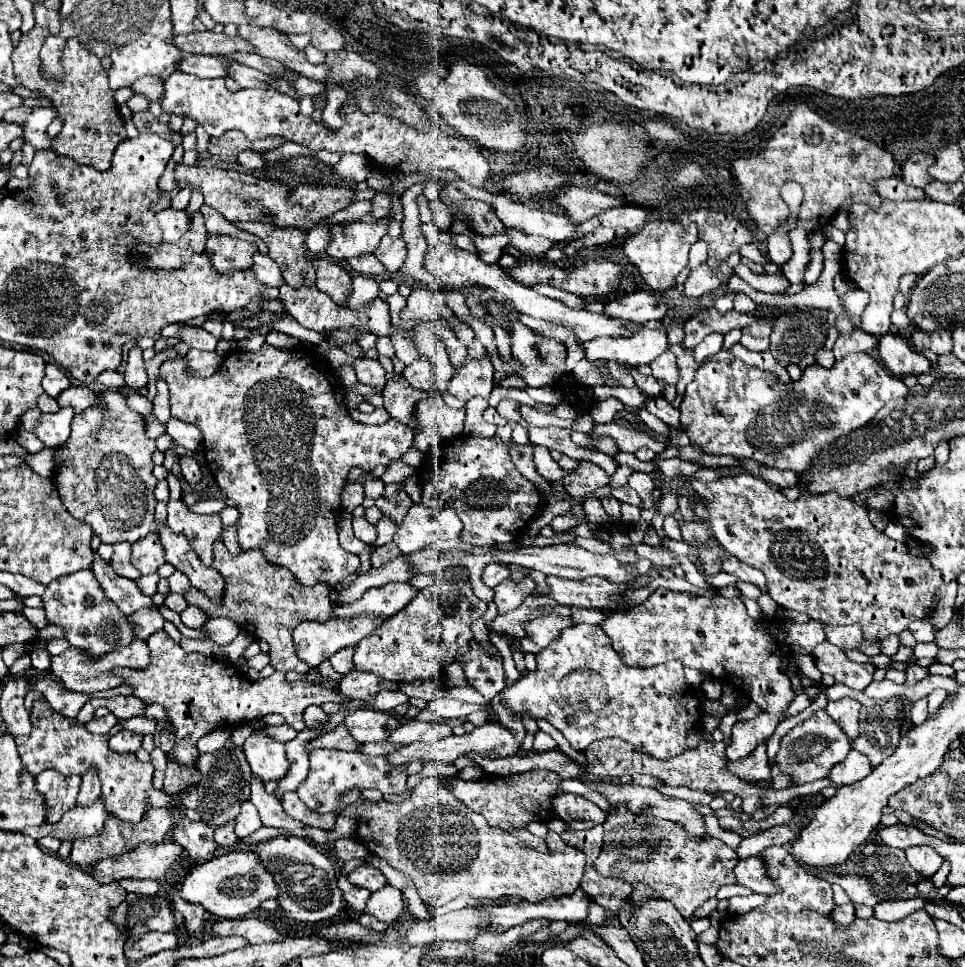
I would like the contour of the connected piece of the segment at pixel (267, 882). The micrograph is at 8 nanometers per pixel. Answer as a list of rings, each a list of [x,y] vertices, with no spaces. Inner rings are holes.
[[[232,851],[210,859],[208,863],[200,863],[200,867],[194,867],[184,877],[180,887],[180,897],[184,897],[184,901],[202,905],[216,919],[240,919],[258,909],[262,901],[276,895],[278,887],[274,885],[272,875],[260,865],[256,855],[248,851]]]

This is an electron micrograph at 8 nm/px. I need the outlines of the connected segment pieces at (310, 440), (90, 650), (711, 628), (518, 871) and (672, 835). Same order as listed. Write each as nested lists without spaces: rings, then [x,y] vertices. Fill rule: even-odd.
[[[264,343],[260,347],[258,353],[246,353],[246,351],[234,351],[230,355],[224,357],[220,369],[208,377],[208,379],[198,379],[198,377],[188,377],[186,375],[186,359],[172,359],[162,363],[160,367],[160,375],[162,379],[166,379],[168,387],[170,387],[170,409],[172,409],[172,417],[196,425],[202,435],[204,435],[204,455],[206,455],[206,463],[210,473],[214,475],[218,487],[238,503],[238,511],[240,511],[240,519],[238,519],[238,543],[242,549],[260,549],[264,553],[264,557],[276,565],[288,567],[296,581],[302,585],[316,585],[316,583],[328,583],[328,585],[336,585],[340,583],[344,577],[352,575],[358,567],[360,567],[360,559],[354,553],[348,553],[340,547],[338,543],[338,529],[336,529],[336,515],[334,509],[340,509],[340,493],[344,489],[346,477],[350,473],[352,467],[360,467],[362,471],[370,471],[378,465],[388,465],[390,461],[400,459],[410,447],[412,447],[412,439],[414,433],[410,431],[410,427],[390,419],[384,425],[364,425],[364,423],[356,423],[350,419],[346,403],[344,403],[344,387],[340,385],[338,377],[334,375],[334,369],[318,355],[310,355],[310,353],[302,353],[298,349],[274,349],[273,346]]]
[[[72,573],[60,579],[54,579],[48,587],[46,593],[42,595],[44,611],[48,625],[58,625],[64,629],[64,639],[72,647],[78,647],[84,651],[86,657],[98,659],[106,655],[108,651],[114,651],[120,645],[128,645],[134,635],[134,627],[128,621],[128,617],[102,593],[100,583],[92,573]],[[102,629],[112,629],[114,631],[102,631]]]
[[[656,589],[644,603],[634,605],[632,609],[628,609],[626,613],[618,613],[618,615],[610,615],[604,623],[602,629],[608,633],[608,637],[612,639],[614,649],[618,651],[618,655],[622,657],[622,661],[630,667],[654,667],[672,659],[682,661],[684,667],[692,667],[698,669],[702,673],[708,673],[712,677],[724,677],[730,675],[732,683],[736,687],[742,687],[752,701],[766,711],[766,715],[758,715],[753,719],[745,721],[737,721],[732,728],[732,745],[726,747],[726,757],[730,761],[748,757],[750,751],[754,751],[754,747],[758,747],[760,743],[768,741],[778,723],[784,721],[786,717],[786,709],[792,703],[794,695],[792,695],[792,685],[790,679],[778,669],[780,665],[780,655],[776,653],[778,647],[786,647],[788,651],[788,643],[786,643],[786,629],[782,623],[764,623],[762,621],[752,621],[746,613],[746,607],[742,603],[742,599],[734,597],[734,599],[708,599],[708,597],[700,597],[700,595],[692,595],[692,593],[678,593],[678,591],[668,591],[668,589]]]
[[[438,777],[422,779],[414,787],[414,791],[400,803],[388,803],[384,799],[378,803],[370,803],[358,799],[354,805],[346,807],[342,815],[356,819],[356,841],[364,845],[372,855],[386,859],[390,867],[410,877],[418,889],[418,895],[430,907],[440,907],[462,893],[468,893],[472,897],[488,897],[488,899],[498,899],[504,895],[520,895],[530,903],[540,903],[546,899],[572,895],[580,887],[584,875],[584,865],[586,865],[584,853],[566,845],[560,839],[560,835],[556,835],[553,830],[548,830],[550,833],[548,847],[552,849],[552,855],[538,853],[528,847],[524,840],[498,827],[490,827],[482,815],[464,807],[464,803],[460,803],[450,793],[450,787],[444,785],[442,779]]]
[[[676,825],[668,835],[662,837],[662,843],[656,845],[656,851],[646,855],[646,859],[636,859],[628,855],[620,855],[616,859],[616,867],[624,869],[618,879],[630,883],[632,893],[628,901],[640,903],[640,899],[668,899],[682,913],[684,919],[690,919],[694,909],[698,909],[706,899],[716,897],[722,885],[736,885],[734,867],[738,863],[738,855],[734,849],[724,845],[720,839],[704,839],[694,841],[688,837],[682,825]]]

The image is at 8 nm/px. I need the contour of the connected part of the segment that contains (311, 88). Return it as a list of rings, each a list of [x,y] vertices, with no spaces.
[[[298,75],[294,81],[288,81],[292,87],[294,87],[294,91],[300,95],[300,97],[304,97],[304,95],[318,95],[318,93],[324,93],[326,91],[326,87],[320,83],[320,81],[314,81],[314,79],[308,79],[308,77],[302,77],[302,75]]]

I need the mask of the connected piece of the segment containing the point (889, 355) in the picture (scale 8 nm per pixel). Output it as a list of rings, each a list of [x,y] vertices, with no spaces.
[[[886,333],[880,337],[880,345],[878,345],[878,355],[884,363],[884,367],[896,375],[896,377],[904,377],[904,375],[922,375],[930,371],[930,361],[922,355],[916,355],[906,339]]]

